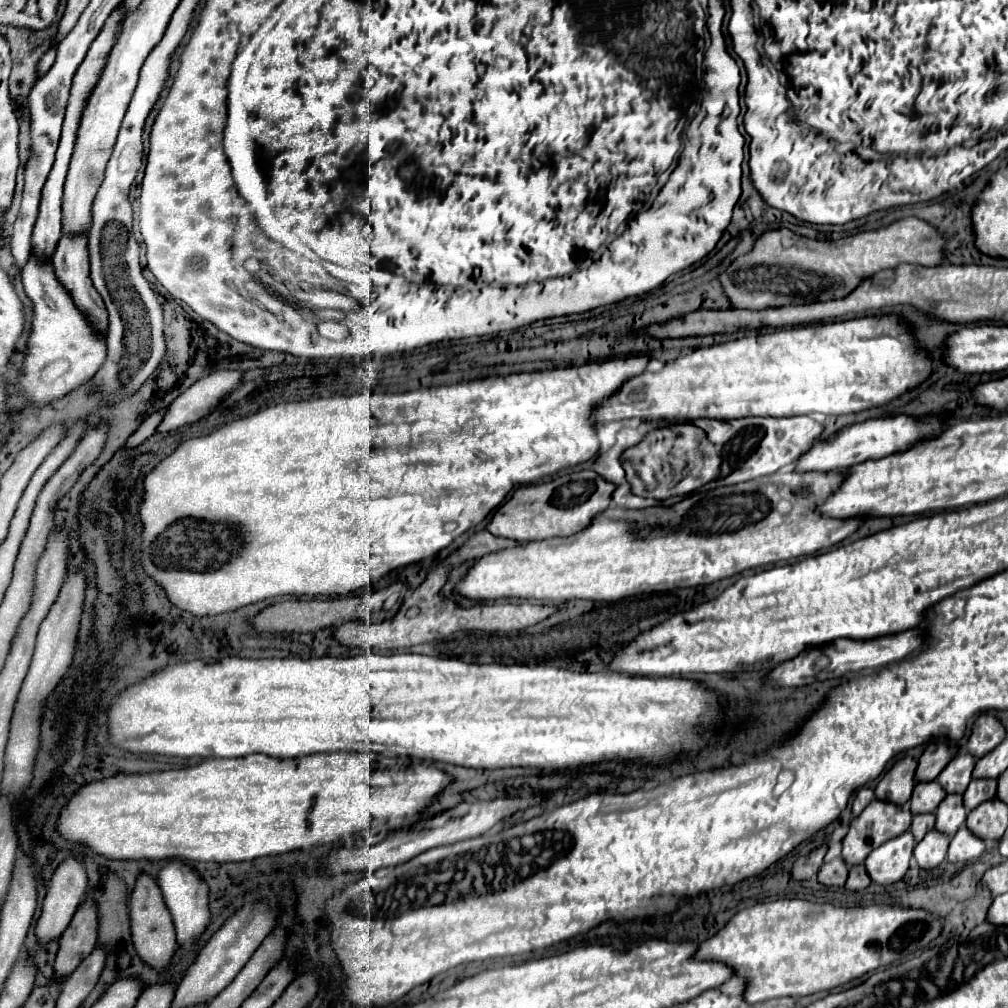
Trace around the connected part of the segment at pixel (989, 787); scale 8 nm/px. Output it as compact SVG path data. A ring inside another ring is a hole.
M973 779L967 787L967 791L963 793L965 809L971 811L979 803L983 803L987 799L993 799L995 791L997 791L997 779Z

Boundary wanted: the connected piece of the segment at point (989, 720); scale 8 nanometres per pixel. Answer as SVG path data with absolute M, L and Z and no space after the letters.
M981 715L975 725L971 727L971 737L969 737L969 753L973 757L983 757L991 749L995 749L1003 739L1005 739L1005 727L991 715Z

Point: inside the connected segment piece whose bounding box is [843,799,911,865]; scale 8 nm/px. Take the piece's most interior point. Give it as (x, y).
(879, 822)

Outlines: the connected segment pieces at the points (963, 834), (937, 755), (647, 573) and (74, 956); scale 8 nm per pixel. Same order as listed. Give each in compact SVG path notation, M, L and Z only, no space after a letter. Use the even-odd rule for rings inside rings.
M965 825L953 835L951 845L949 845L949 861L953 863L965 863L965 861L973 861L979 859L979 855L983 855L985 851L985 841L979 839L977 835L973 835Z
M929 743L923 755L919 757L919 767L915 779L933 781L943 771L943 767L951 761L951 749L947 743Z
M777 471L763 479L751 479L729 487L717 487L711 491L695 491L673 507L649 507L649 509L619 509L609 507L593 519L593 523L571 535L553 537L545 541L533 541L525 547L503 549L479 559L467 577L459 583L457 591L471 599L497 599L497 597L521 597L521 599L591 599L591 601L617 601L629 595L669 591L677 587L695 587L713 583L745 569L787 561L793 557L809 555L829 549L853 535L865 521L863 515L833 519L817 509L827 495L835 493L847 475L843 471ZM781 503L789 503L789 511L781 513Z
M91 895L77 907L67 931L59 937L55 979L63 981L91 953L97 943L97 905Z

